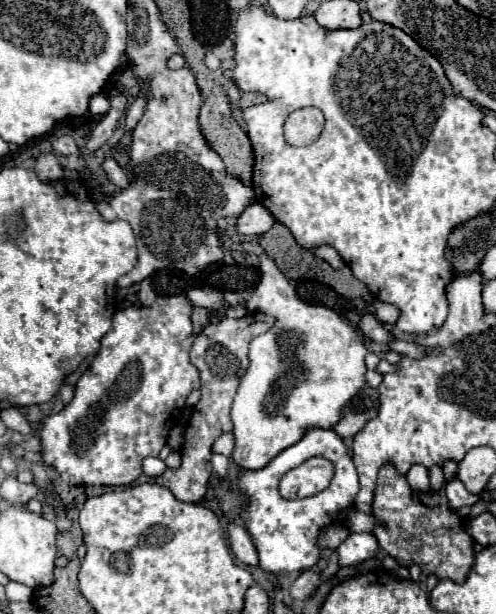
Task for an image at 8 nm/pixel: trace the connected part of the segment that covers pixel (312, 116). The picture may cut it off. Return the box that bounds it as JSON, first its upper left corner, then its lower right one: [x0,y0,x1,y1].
[285,107,323,147]

